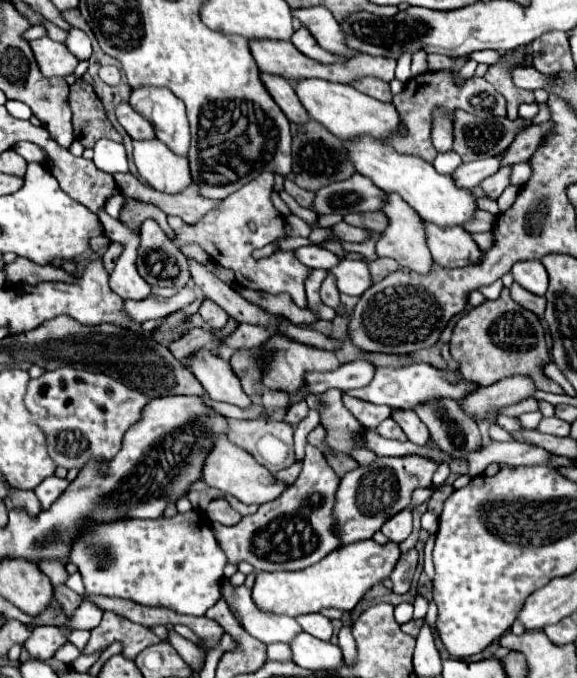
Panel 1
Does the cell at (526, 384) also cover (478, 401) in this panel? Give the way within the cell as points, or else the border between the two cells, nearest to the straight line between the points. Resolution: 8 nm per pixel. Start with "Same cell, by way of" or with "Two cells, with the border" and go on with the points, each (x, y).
Same cell, by way of (502, 390)

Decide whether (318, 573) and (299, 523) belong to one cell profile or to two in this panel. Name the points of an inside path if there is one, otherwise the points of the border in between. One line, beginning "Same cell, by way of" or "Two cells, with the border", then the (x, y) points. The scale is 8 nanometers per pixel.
Two cells, with the border (257, 572), (303, 570), (303, 568), (308, 568), (320, 562), (325, 556), (342, 548), (344, 545)

